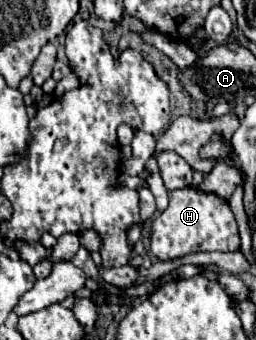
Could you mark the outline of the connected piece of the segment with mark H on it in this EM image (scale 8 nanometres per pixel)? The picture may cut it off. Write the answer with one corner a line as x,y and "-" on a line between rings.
192,187
170,191
170,205
152,223
152,255
158,259
178,259
198,251
238,251
240,237
236,219
228,203
216,195
200,193

